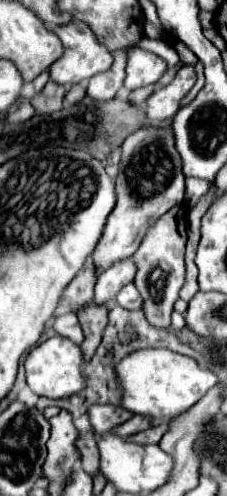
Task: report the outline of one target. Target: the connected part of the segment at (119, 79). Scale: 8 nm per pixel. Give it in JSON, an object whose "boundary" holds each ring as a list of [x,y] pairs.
{"boundary":[[[116,50],[114,54],[114,64],[108,72],[98,74],[90,80],[86,94],[92,100],[112,100],[118,92],[118,88],[124,82],[124,66],[126,66],[126,50]]]}

